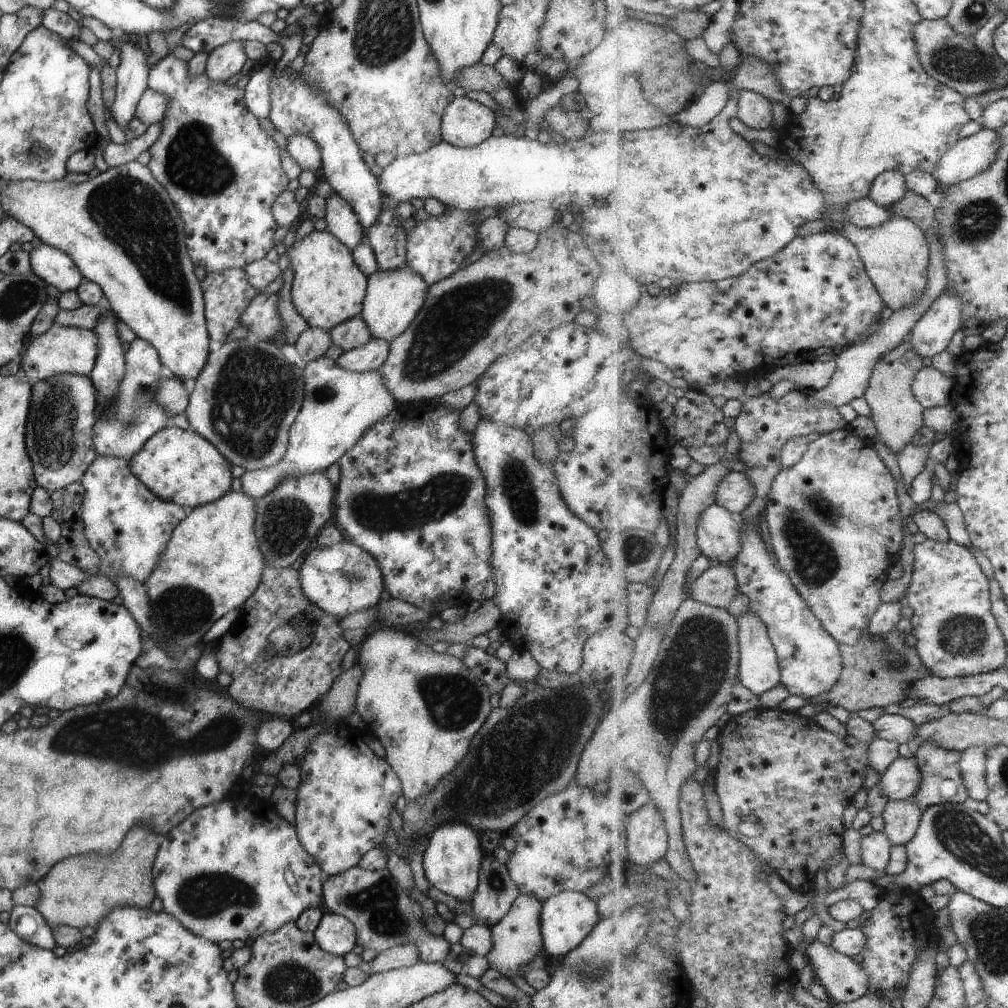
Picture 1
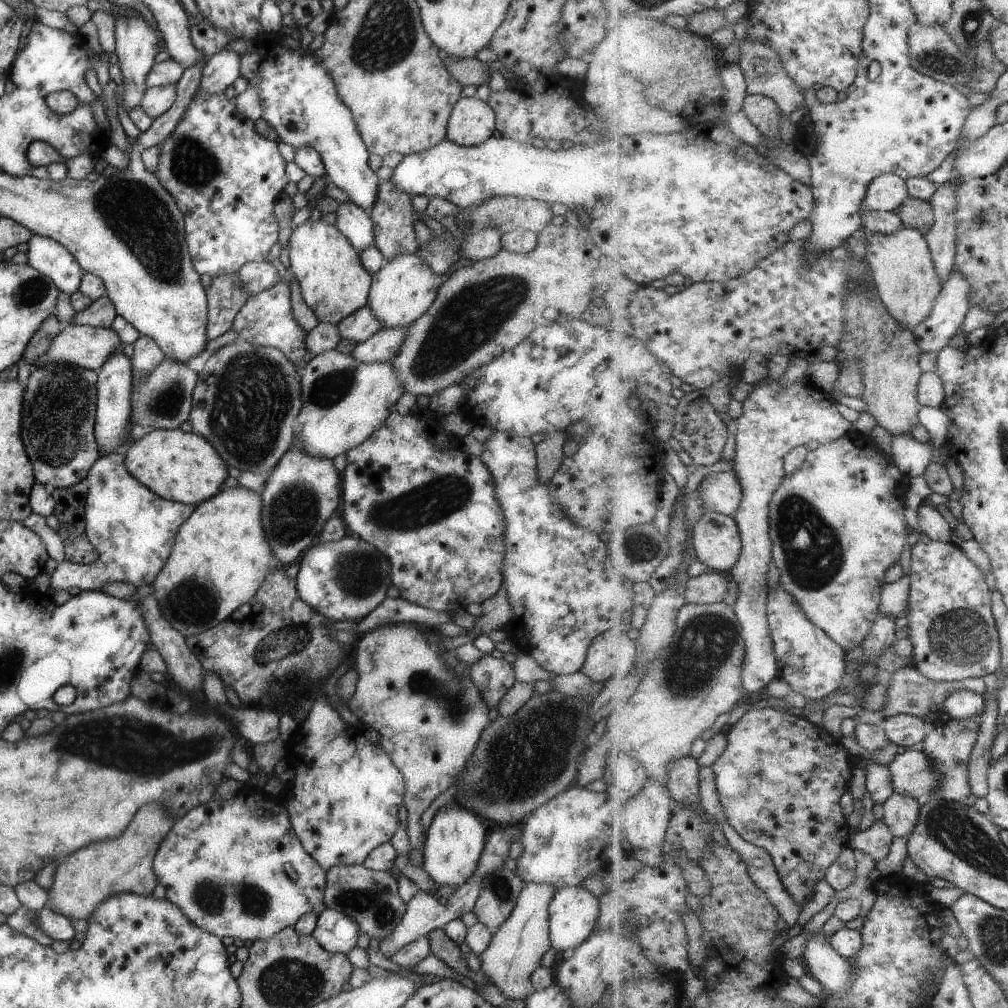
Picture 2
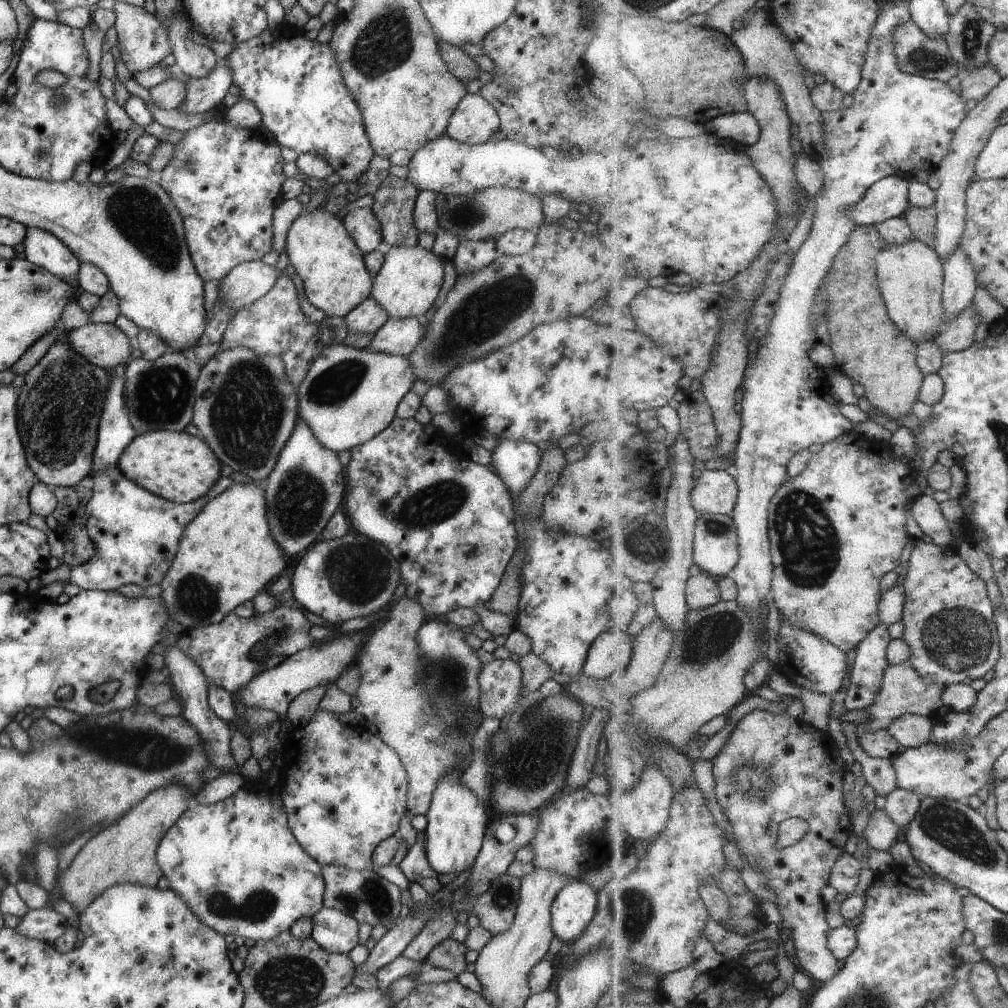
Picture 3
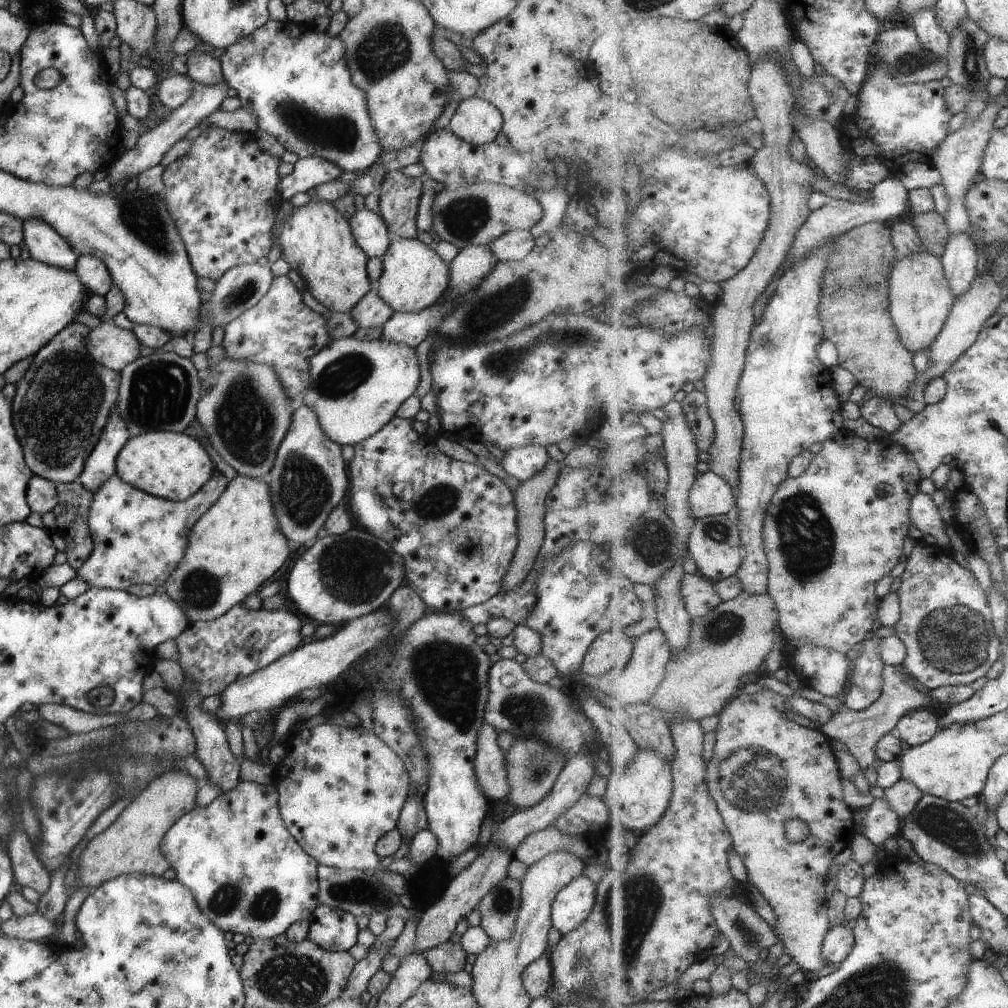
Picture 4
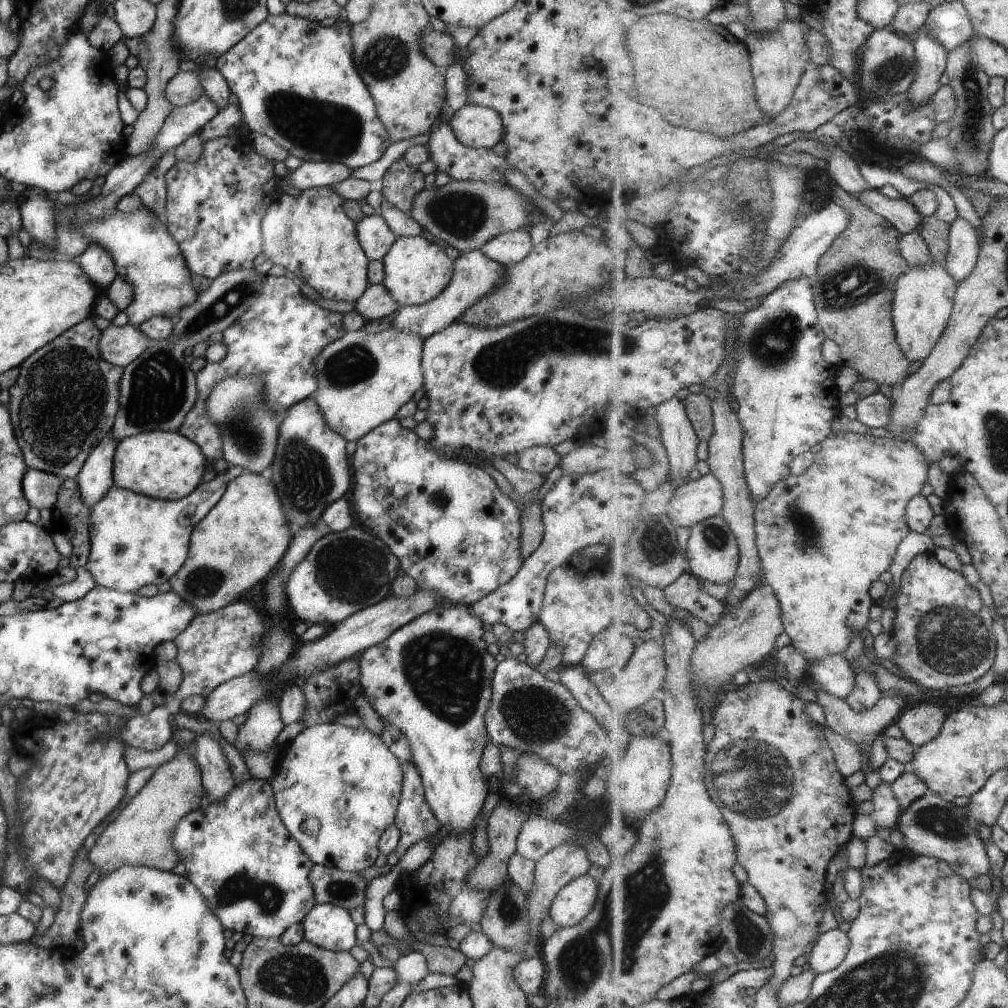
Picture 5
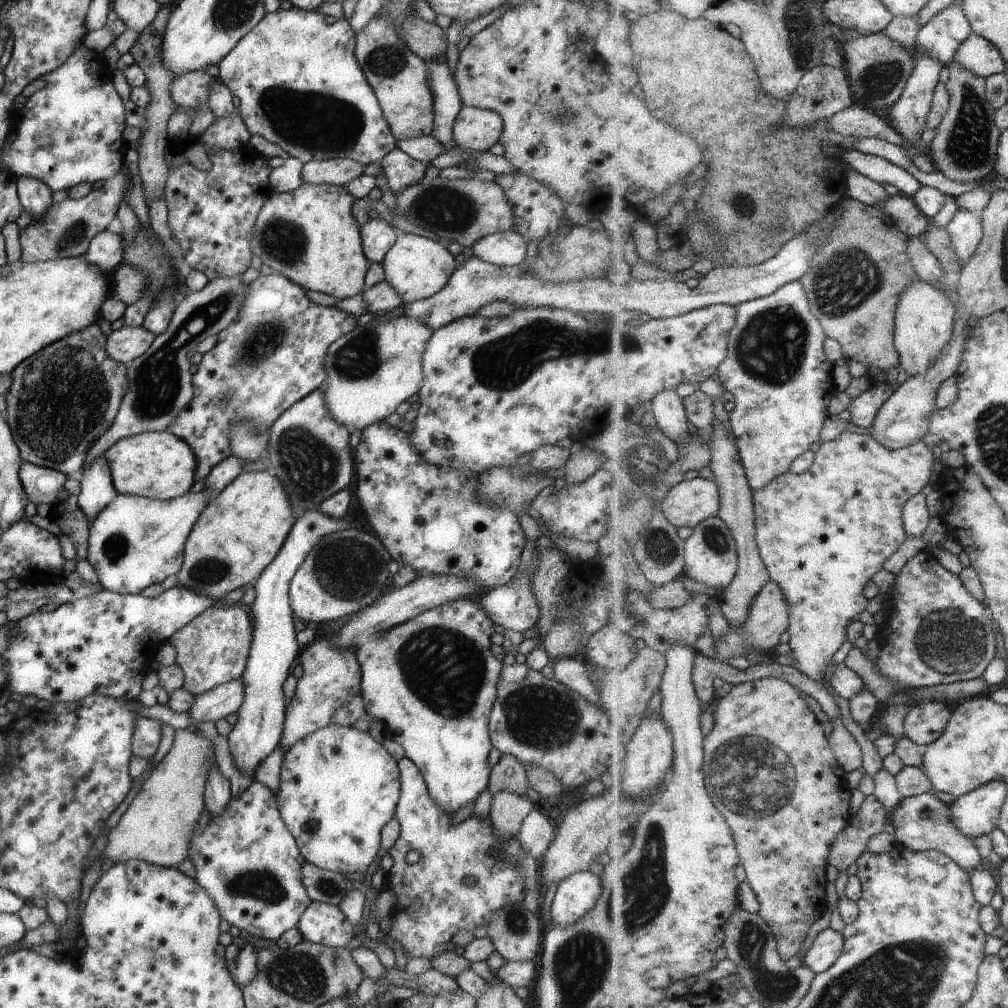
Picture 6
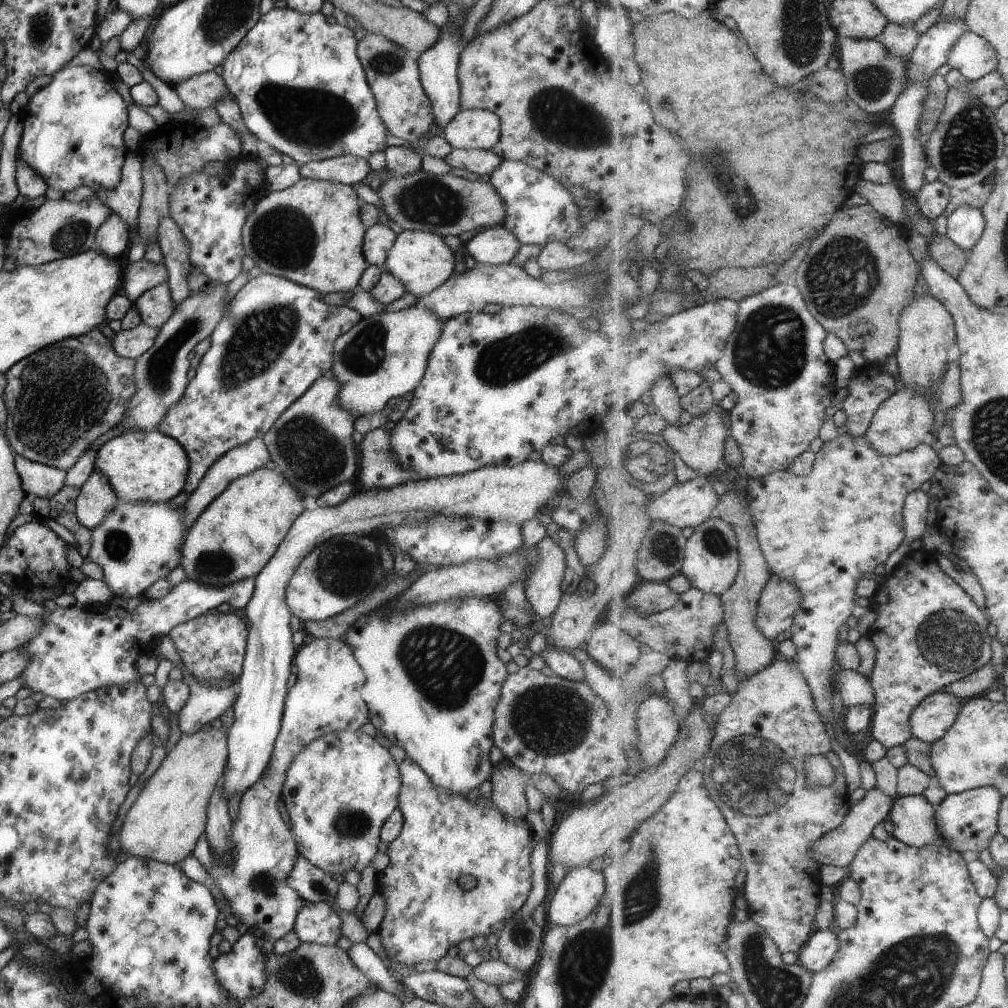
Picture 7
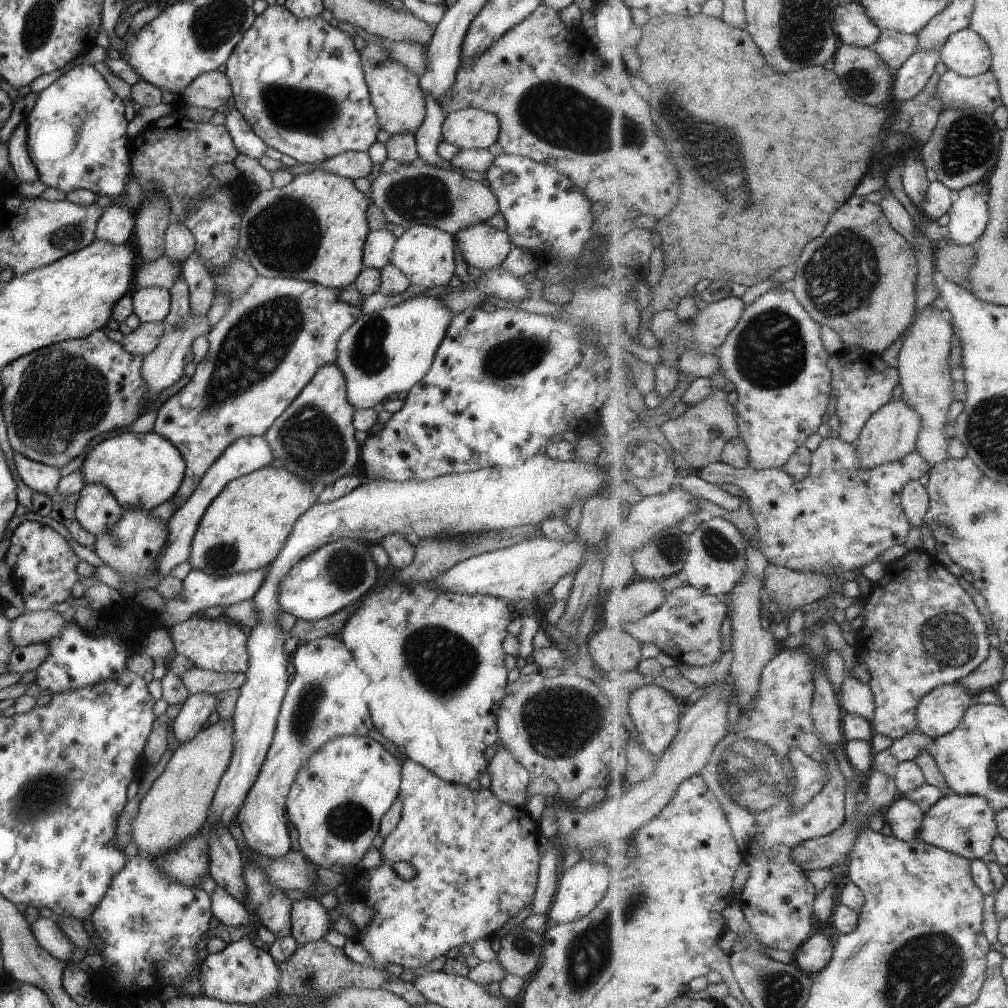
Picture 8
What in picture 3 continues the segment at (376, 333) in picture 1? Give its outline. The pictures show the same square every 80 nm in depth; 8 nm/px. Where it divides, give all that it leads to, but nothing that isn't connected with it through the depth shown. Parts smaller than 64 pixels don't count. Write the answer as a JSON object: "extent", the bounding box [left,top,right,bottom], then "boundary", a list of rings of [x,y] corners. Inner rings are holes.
{"extent":[370,245,444,320],"boundary":[[[419,245],[411,246],[411,248],[407,246],[393,246],[393,248],[386,248],[384,250],[384,260],[383,264],[381,264],[381,268],[379,268],[379,271],[377,274],[375,274],[375,277],[372,278],[372,288],[370,291],[370,298],[373,298],[373,302],[379,306],[385,314],[387,314],[387,318],[389,320],[403,320],[403,318],[413,318],[413,317],[422,317],[427,310],[433,307],[433,302],[435,302],[435,297],[437,296],[437,293],[439,292],[440,286],[443,281],[443,274],[444,274],[444,268],[443,268],[443,262],[440,261],[438,258],[436,258],[431,251],[425,250],[425,248],[421,248]]]}

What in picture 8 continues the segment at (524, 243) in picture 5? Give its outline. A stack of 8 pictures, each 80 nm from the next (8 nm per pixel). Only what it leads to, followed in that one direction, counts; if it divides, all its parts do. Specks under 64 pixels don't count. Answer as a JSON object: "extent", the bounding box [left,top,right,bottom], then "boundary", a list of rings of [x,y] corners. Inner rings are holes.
{"extent":[454,222,513,271],"boundary":[[[479,222],[479,224],[467,226],[463,230],[457,230],[454,237],[454,247],[461,252],[465,265],[478,268],[479,271],[497,267],[497,264],[501,264],[513,248],[505,231],[495,229],[486,222]]]}

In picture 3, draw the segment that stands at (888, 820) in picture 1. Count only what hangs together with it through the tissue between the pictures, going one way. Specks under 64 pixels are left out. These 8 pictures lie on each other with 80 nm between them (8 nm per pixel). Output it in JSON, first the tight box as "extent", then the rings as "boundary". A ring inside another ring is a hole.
{"extent":[885,787,922,833],"boundary":[[[899,787],[887,796],[885,812],[887,812],[889,820],[895,822],[895,826],[899,828],[899,832],[901,830],[905,830],[905,833],[907,832],[909,824],[919,814],[922,800],[917,794]]]}

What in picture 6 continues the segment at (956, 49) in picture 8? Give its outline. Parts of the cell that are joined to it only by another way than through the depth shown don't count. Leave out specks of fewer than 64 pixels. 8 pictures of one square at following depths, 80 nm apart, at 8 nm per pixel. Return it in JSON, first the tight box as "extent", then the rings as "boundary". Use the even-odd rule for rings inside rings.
{"extent":[954,33,1007,79],"boundary":[[[976,33],[963,42],[954,60],[976,76],[985,79],[995,74],[1003,74],[1007,70],[1002,51],[993,42]]]}

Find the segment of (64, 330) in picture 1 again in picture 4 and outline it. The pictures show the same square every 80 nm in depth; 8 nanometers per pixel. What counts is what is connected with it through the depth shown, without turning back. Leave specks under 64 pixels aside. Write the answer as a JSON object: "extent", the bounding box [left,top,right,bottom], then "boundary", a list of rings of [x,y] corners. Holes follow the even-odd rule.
{"extent":[83,320,144,371],"boundary":[[[108,320],[89,330],[83,346],[94,362],[115,371],[121,371],[144,351],[131,331],[117,328]]]}

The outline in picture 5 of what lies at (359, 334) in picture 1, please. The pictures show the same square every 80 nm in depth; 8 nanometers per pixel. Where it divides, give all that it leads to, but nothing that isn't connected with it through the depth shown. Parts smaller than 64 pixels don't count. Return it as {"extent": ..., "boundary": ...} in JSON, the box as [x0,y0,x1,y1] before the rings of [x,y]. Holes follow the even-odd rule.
{"extent":[353,283,399,322],"boundary":[[[378,283],[369,285],[359,296],[353,311],[359,314],[365,322],[371,322],[371,320],[379,320],[379,318],[394,314],[399,308],[399,304],[395,304],[393,298],[387,294],[387,290],[383,290],[381,283]]]}

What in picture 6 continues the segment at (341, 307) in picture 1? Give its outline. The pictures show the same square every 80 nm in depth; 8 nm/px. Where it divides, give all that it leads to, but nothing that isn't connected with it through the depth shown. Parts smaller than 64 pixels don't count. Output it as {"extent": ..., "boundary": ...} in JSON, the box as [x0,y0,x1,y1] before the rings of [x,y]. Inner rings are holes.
{"extent":[251,184,367,300],"boundary":[[[301,184],[291,192],[272,193],[263,202],[251,232],[251,254],[258,256],[261,263],[277,270],[279,275],[295,282],[305,290],[313,290],[334,296],[337,300],[349,298],[363,291],[367,258],[363,255],[359,226],[351,216],[351,204],[355,198],[343,190],[343,186],[327,184]]]}

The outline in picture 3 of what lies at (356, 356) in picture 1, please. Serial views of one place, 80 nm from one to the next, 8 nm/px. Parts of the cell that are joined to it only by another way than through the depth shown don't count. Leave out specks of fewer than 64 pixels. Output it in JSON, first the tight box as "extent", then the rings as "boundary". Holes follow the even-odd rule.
{"extent":[361,317,423,356],"boundary":[[[421,317],[403,318],[403,320],[387,320],[371,338],[367,346],[361,350],[385,352],[403,356],[411,352],[415,344],[423,337]]]}

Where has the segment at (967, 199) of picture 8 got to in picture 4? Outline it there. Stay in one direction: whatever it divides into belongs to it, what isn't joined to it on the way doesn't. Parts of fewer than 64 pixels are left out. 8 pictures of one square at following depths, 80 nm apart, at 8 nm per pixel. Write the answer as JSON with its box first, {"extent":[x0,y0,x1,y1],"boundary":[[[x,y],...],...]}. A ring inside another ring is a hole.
{"extent":[942,232,977,298],"boundary":[[[968,232],[953,234],[948,239],[946,254],[943,254],[942,264],[946,271],[947,282],[956,298],[965,294],[973,282],[977,280],[977,248]]]}

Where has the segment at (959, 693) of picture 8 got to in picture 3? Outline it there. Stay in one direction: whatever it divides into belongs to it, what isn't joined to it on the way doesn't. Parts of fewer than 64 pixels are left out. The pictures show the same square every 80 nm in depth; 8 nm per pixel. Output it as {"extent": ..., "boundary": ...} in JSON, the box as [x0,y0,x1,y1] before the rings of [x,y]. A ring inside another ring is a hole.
{"extent":[888,715,935,749],"boundary":[[[904,715],[897,718],[888,731],[902,745],[903,749],[919,747],[931,741],[935,723],[929,716]]]}

